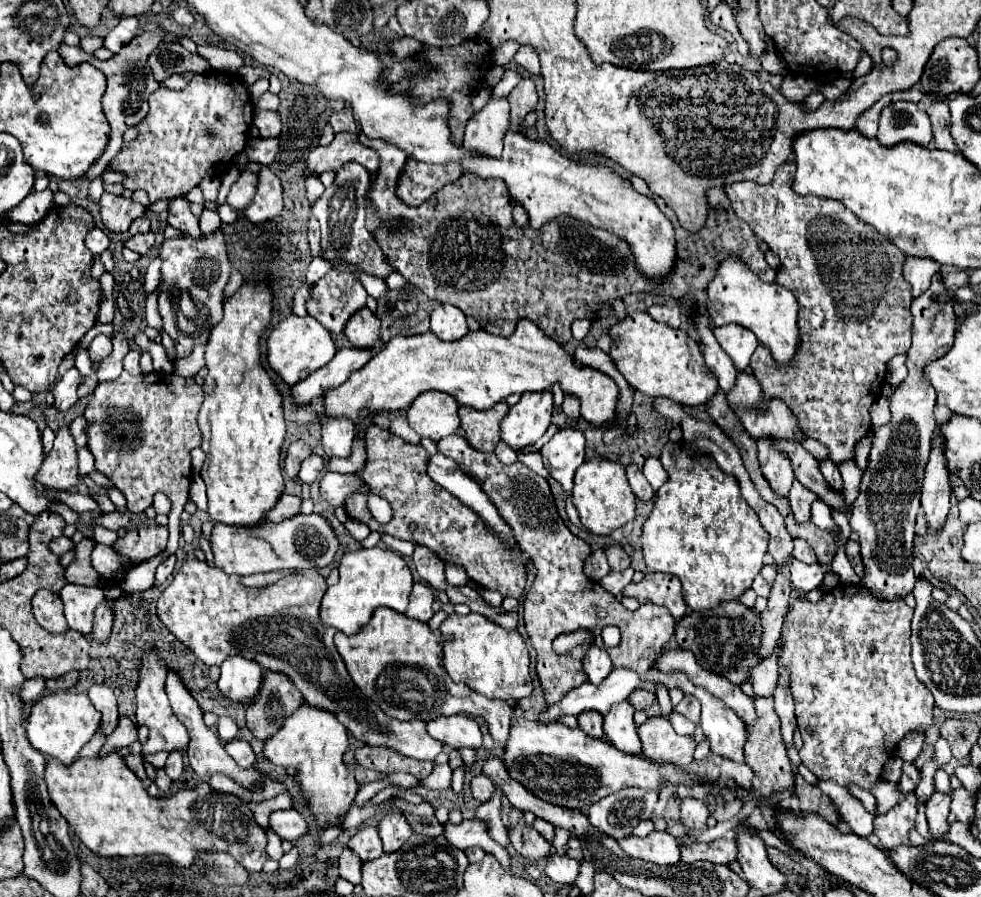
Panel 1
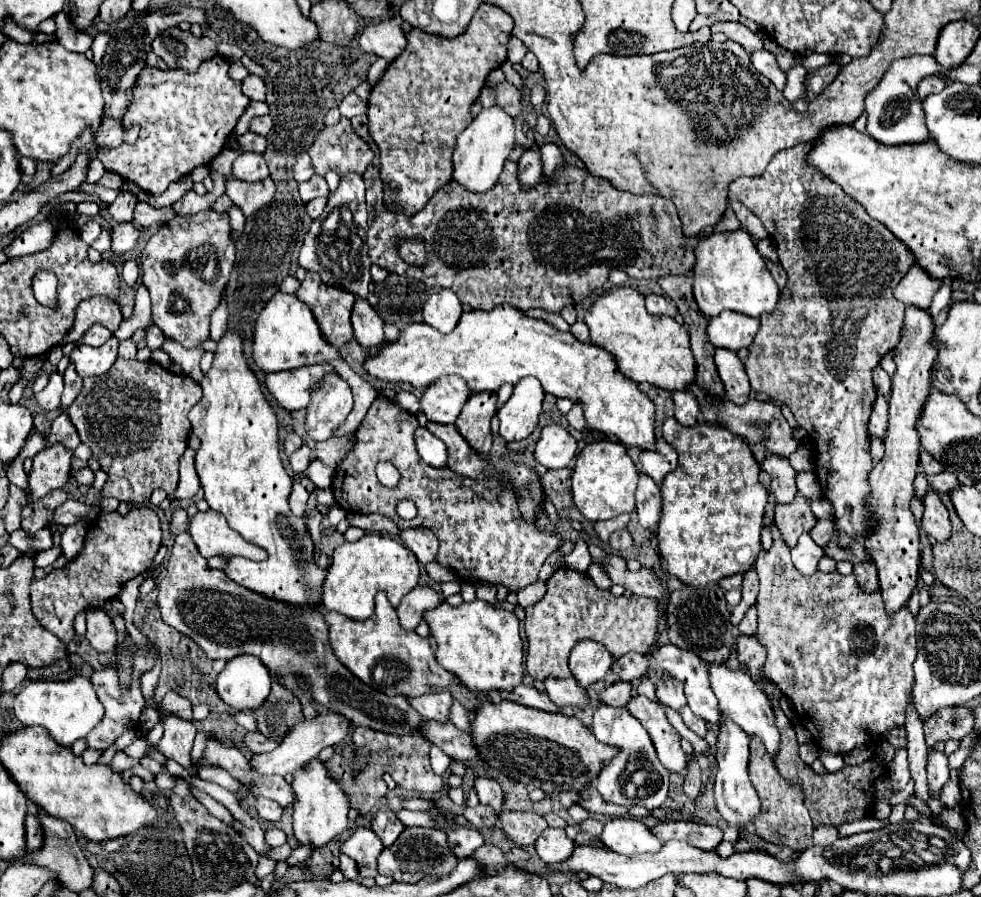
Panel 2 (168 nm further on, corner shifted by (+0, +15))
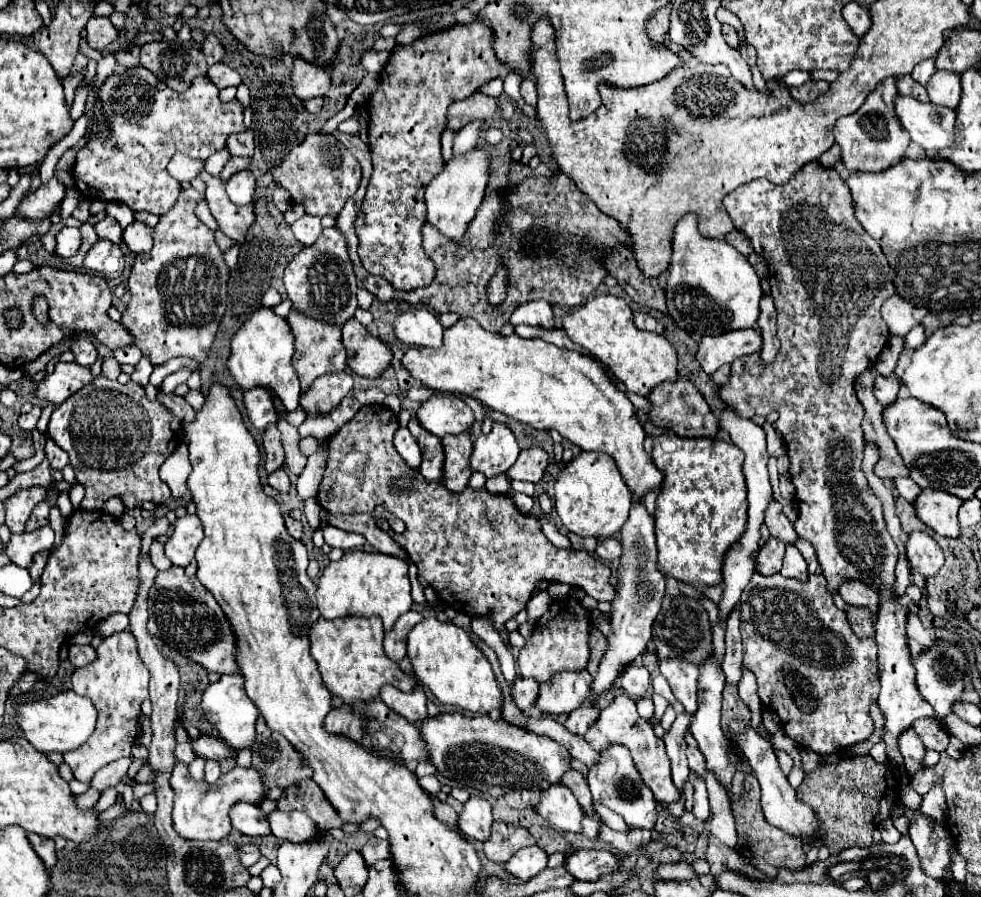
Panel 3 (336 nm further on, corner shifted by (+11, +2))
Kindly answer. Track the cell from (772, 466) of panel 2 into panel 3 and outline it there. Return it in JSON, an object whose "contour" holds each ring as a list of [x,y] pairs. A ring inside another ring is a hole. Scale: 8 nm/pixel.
{"contour":[[[772,497],[772,501],[768,503],[768,509],[766,509],[766,525],[772,533],[772,537],[782,539],[784,543],[792,545],[798,539],[798,535],[794,531],[794,525],[788,521],[788,517],[782,511],[782,503],[774,497]]]}

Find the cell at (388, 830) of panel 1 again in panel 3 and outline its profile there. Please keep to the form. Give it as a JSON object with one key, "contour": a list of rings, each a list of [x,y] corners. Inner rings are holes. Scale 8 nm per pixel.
{"contour":[[[376,839],[374,843],[368,843],[362,847],[362,857],[368,865],[386,859],[388,857],[388,841],[386,839]]]}

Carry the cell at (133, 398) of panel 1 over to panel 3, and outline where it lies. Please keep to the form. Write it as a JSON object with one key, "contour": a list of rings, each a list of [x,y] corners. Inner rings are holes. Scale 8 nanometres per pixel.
{"contour":[[[104,375],[94,377],[92,383],[54,409],[48,433],[70,455],[76,481],[86,487],[86,497],[74,511],[100,511],[110,497],[120,497],[126,511],[144,501],[162,505],[170,499],[170,489],[160,479],[158,469],[182,443],[184,431],[166,405],[146,397],[142,385],[134,381],[122,385]]]}

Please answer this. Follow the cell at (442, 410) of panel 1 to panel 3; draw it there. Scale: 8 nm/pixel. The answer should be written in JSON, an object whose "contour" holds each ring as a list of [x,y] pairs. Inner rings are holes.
{"contour":[[[436,393],[416,411],[420,425],[436,437],[468,431],[474,423],[472,409],[456,395]]]}

